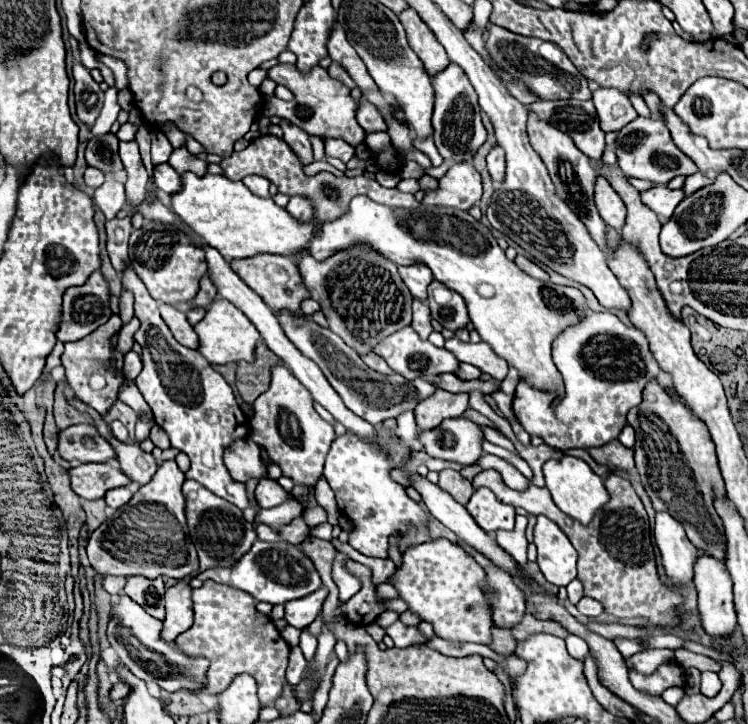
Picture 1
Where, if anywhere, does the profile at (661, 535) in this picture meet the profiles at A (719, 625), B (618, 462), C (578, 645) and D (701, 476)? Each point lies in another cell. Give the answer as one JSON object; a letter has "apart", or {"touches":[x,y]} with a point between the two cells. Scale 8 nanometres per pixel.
{"A":{"touches":[693,566]},"B":"apart","C":"apart","D":{"touches":[682,526]}}

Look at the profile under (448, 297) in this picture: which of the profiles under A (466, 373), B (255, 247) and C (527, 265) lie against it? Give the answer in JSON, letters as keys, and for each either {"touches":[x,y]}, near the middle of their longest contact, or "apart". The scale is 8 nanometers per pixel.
{"A":"apart","B":{"touches":[457,293]},"C":"apart"}

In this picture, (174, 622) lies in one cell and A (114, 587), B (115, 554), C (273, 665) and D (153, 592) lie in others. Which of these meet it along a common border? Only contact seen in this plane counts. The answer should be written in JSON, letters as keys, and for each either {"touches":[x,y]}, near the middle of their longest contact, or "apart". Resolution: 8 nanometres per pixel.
{"A":"apart","B":{"touches":[187,575]},"C":{"touches":[193,616]},"D":{"touches":[164,605]}}

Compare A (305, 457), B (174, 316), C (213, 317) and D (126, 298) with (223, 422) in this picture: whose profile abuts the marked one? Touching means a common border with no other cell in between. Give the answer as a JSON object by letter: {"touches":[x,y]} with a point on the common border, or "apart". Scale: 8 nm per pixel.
{"A":{"touches":[248,426]},"B":{"touches":[171,331]},"C":{"touches":[204,357]},"D":{"touches":[133,297]}}

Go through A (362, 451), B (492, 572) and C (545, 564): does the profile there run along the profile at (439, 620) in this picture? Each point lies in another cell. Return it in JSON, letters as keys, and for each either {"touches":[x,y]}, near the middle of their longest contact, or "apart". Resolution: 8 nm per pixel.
{"A":{"touches":[416,544]},"B":{"touches":[483,582]},"C":"apart"}

